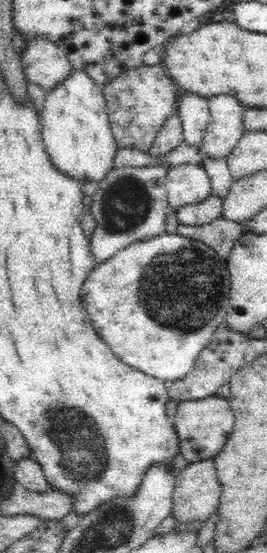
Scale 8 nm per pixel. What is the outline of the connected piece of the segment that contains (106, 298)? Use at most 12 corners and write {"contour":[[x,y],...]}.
{"contour":[[165,231],[81,303],[119,360],[174,382],[229,307],[228,261]]}

